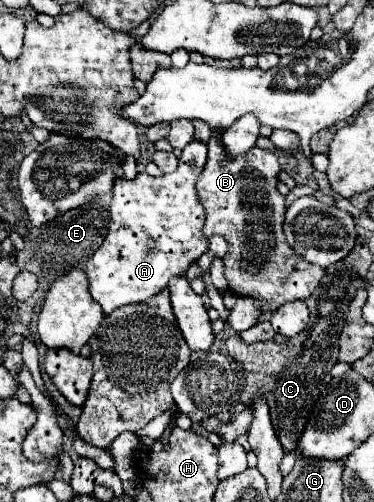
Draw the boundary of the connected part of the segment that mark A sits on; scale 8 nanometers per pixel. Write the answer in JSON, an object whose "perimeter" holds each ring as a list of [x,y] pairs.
{"perimeter":[[[192,141],[184,147],[178,169],[170,175],[150,177],[146,173],[138,173],[136,179],[118,177],[114,183],[114,197],[110,203],[110,225],[108,233],[98,247],[98,251],[90,257],[86,265],[86,275],[90,283],[90,295],[102,305],[104,313],[110,315],[114,309],[142,303],[158,291],[162,291],[168,281],[176,275],[184,275],[192,261],[196,261],[202,253],[208,251],[208,239],[202,235],[204,211],[196,197],[196,179],[206,163],[206,143]]]}

